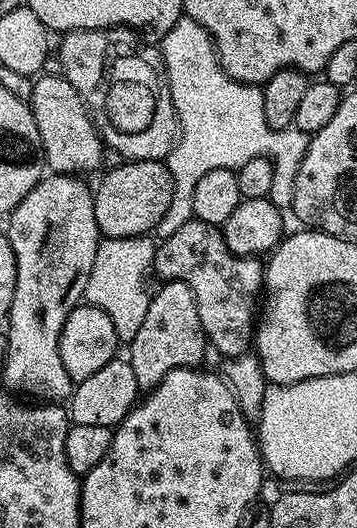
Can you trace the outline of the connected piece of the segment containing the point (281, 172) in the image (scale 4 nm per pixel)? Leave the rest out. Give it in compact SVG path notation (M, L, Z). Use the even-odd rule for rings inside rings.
M181 16L180 21L174 23L174 27L170 27L170 31L162 38L162 45L162 68L176 108L178 136L172 152L166 158L174 183L174 195L170 199L170 207L166 207L166 215L162 215L157 223L155 232L160 233L161 238L166 238L174 235L182 223L193 220L194 183L198 183L206 171L237 170L243 162L255 157L266 157L272 162L274 181L268 196L281 211L291 210L294 179L308 150L309 134L295 127L271 129L264 114L263 88L230 79L216 58L212 36L201 25L194 23L194 19Z

